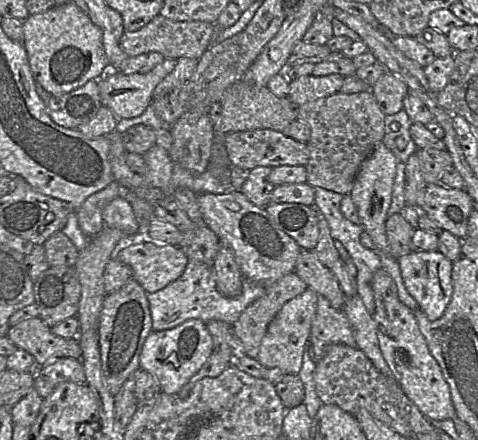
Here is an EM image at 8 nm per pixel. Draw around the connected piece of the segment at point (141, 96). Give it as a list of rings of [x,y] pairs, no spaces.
[[[164,59],[146,74],[107,72],[97,80],[101,106],[106,106],[119,119],[141,115],[152,101],[156,86],[175,65],[175,59]]]

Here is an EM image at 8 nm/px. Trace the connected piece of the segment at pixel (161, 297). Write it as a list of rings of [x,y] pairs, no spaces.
[[[190,259],[180,277],[163,289],[147,294],[152,331],[172,329],[189,319],[200,319],[205,323],[220,320],[232,325],[251,303],[264,295],[265,291],[265,285],[243,276],[241,294],[231,298],[225,297],[216,288],[215,275],[211,267]]]

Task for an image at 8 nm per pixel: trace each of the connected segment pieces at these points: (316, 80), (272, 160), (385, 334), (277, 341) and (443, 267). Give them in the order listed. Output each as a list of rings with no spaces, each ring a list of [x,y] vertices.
[[[330,74],[326,76],[301,76],[289,82],[287,99],[295,105],[302,105],[340,92],[344,76]]]
[[[270,129],[245,130],[219,136],[227,152],[232,166],[252,170],[256,167],[267,166],[306,166],[309,161],[309,148],[307,143],[298,142]]]
[[[384,269],[374,273],[370,285],[375,304],[373,319],[377,324],[379,348],[392,376],[404,394],[429,420],[438,422],[454,419],[457,416],[449,385],[428,350],[414,312],[399,300],[395,283]]]
[[[307,288],[302,294],[288,300],[268,325],[262,339],[257,360],[265,368],[280,368],[285,374],[298,374],[305,346],[310,337],[310,330],[317,310],[318,293]]]
[[[437,250],[431,252],[411,252],[405,256],[398,257],[397,261],[405,288],[417,302],[418,308],[425,313],[430,321],[440,318],[453,294],[453,262]]]

